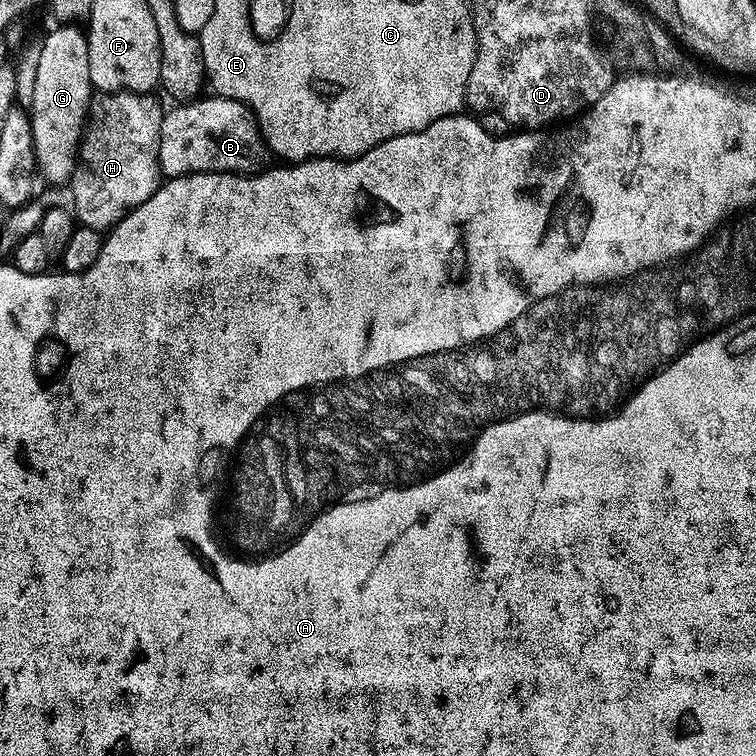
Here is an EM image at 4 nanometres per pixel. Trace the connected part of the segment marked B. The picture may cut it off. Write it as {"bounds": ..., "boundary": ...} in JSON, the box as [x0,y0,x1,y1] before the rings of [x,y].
{"bounds":[158,94,270,177],"boundary":[[[215,94],[209,97],[209,100],[197,98],[191,102],[180,102],[172,106],[176,108],[169,107],[165,111],[158,146],[160,171],[165,177],[190,176],[194,172],[255,174],[265,167],[264,159],[269,159],[270,153],[252,110],[245,108],[240,100],[227,100],[224,96]]]}

